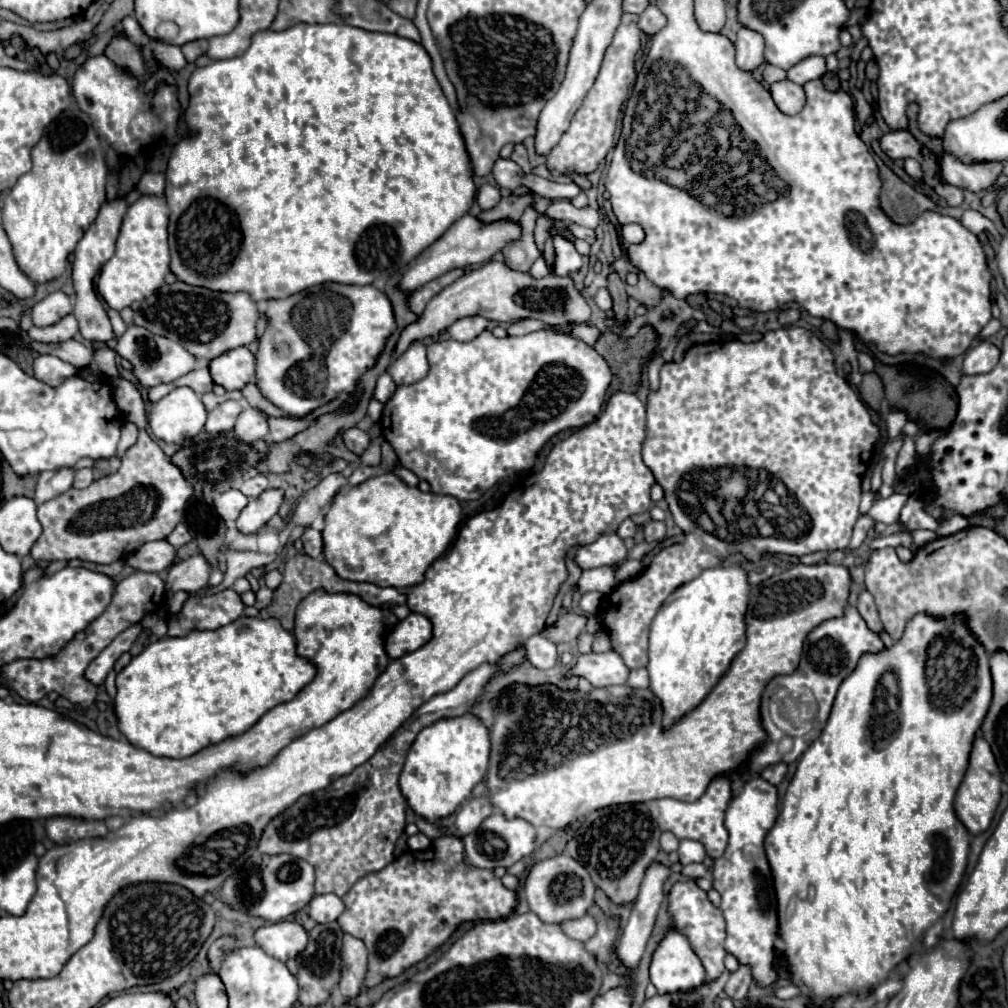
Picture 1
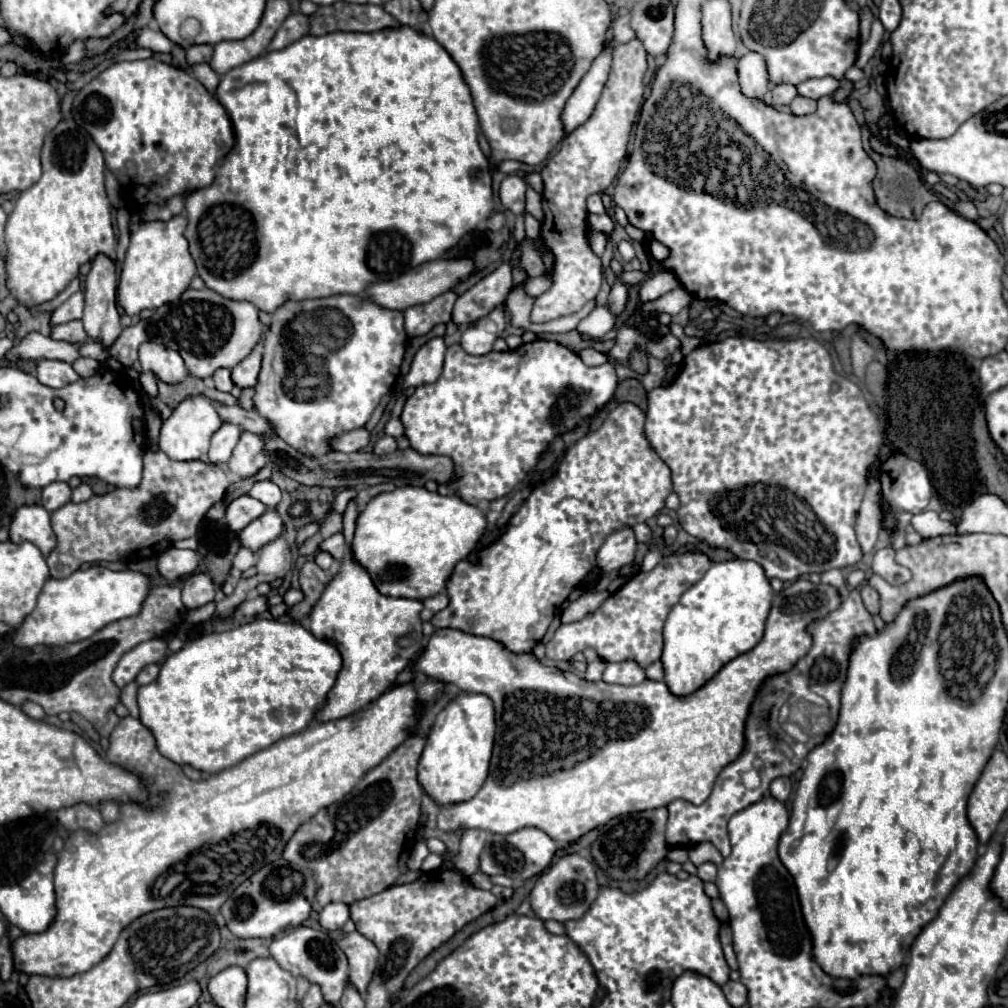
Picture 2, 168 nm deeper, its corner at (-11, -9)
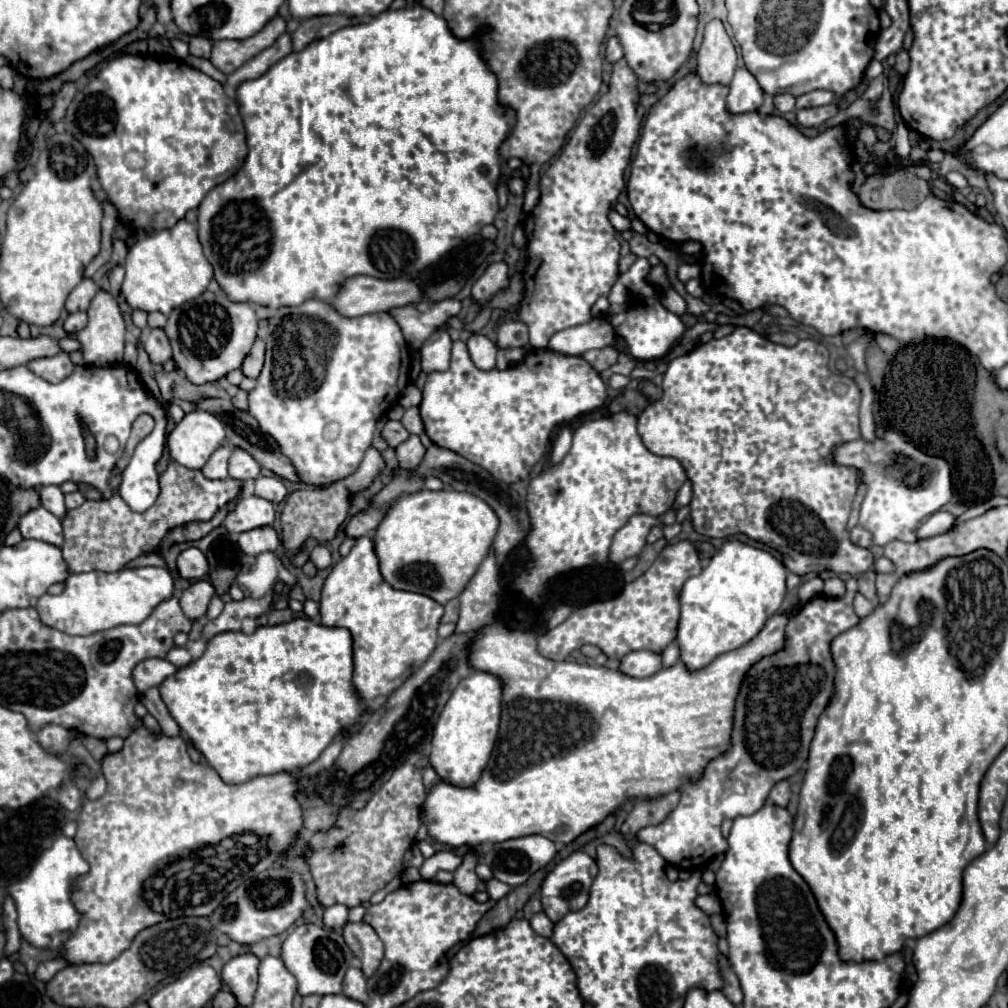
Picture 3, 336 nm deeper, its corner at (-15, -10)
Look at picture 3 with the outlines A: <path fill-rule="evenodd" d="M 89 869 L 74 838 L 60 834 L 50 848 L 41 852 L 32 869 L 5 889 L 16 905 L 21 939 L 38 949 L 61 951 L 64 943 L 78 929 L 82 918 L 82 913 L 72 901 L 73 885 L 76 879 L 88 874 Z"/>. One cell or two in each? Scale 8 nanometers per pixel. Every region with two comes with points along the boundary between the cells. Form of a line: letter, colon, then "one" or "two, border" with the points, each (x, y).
A: one

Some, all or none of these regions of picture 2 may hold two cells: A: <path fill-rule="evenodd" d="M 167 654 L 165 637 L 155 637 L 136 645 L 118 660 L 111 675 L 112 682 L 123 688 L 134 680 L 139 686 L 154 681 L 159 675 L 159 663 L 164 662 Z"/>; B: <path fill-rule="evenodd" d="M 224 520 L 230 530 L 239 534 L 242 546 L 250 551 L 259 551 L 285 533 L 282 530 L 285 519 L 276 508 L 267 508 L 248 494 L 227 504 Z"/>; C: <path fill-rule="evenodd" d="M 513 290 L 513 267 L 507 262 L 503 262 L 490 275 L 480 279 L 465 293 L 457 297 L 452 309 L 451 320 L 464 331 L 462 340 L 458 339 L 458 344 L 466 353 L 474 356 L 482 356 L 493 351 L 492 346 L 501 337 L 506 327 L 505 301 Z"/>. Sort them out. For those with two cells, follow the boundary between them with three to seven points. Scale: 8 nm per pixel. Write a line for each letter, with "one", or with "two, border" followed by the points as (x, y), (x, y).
A: two, border (158, 664), (156, 662), (149, 663), (135, 676), (135, 679)
B: two, border (266, 507), (261, 514), (238, 533)
C: two, border (503, 305), (494, 308), (482, 318), (463, 327)

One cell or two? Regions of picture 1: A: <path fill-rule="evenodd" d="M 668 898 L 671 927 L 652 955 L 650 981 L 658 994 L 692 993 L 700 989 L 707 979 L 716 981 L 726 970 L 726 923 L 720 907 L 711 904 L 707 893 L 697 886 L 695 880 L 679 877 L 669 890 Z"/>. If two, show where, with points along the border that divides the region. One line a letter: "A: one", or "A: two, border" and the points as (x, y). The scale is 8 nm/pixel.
A: two, border (671, 927), (688, 940), (690, 948), (698, 957), (704, 969), (706, 979)

